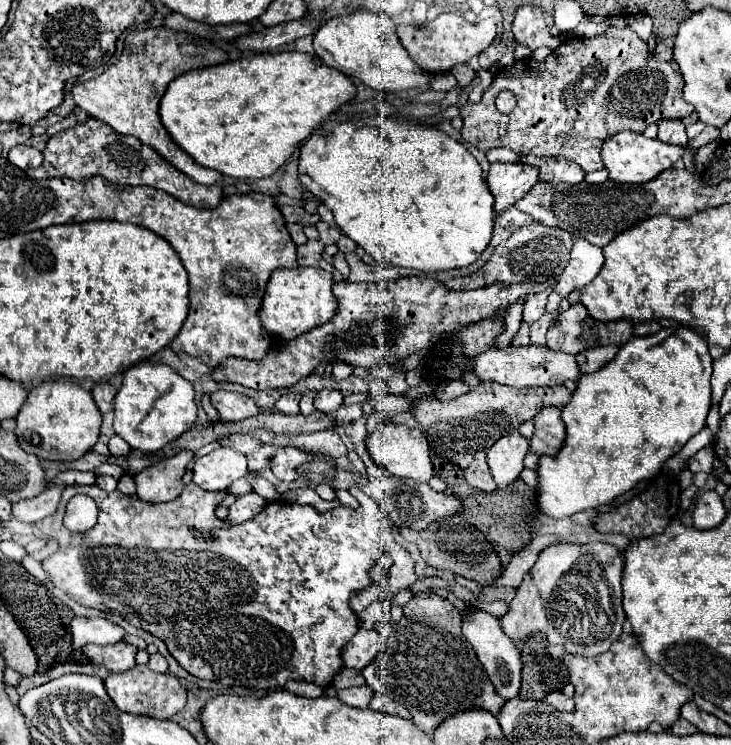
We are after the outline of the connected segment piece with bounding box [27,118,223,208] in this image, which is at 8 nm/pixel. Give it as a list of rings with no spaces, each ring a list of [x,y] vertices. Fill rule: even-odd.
[[[87,118],[85,122],[77,124],[75,128],[63,130],[57,136],[51,136],[47,140],[47,146],[43,150],[43,164],[39,168],[29,168],[27,174],[31,178],[73,178],[73,180],[87,180],[93,176],[101,176],[113,184],[125,186],[139,186],[149,184],[151,188],[159,188],[183,204],[195,206],[195,208],[215,208],[223,200],[221,186],[203,186],[193,182],[189,176],[173,168],[163,156],[155,154],[149,146],[141,144],[133,136],[123,136],[115,132],[111,126],[107,126],[101,120]]]

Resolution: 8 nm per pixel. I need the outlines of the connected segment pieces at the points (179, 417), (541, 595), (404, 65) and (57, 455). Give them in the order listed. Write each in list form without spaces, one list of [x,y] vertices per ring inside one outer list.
[[[141,362],[137,366],[131,366],[125,376],[123,376],[123,386],[115,396],[115,422],[113,428],[117,436],[121,436],[133,450],[141,450],[143,454],[153,454],[159,452],[165,444],[171,440],[179,438],[183,432],[187,432],[193,422],[197,420],[197,402],[195,402],[195,390],[193,386],[173,372],[165,364],[151,364],[151,362]]]
[[[589,542],[583,546],[577,544],[555,544],[545,548],[535,566],[525,574],[521,586],[517,588],[515,598],[509,604],[509,611],[501,618],[503,632],[515,640],[525,642],[531,634],[547,634],[551,644],[567,646],[569,654],[583,658],[593,658],[599,652],[607,652],[609,646],[621,636],[621,626],[625,612],[621,608],[621,582],[623,582],[623,562],[619,550],[611,544]]]
[[[353,12],[349,16],[331,18],[319,28],[313,40],[315,54],[331,68],[359,78],[365,86],[381,92],[401,92],[429,84],[429,74],[423,72],[411,56],[401,48],[395,34],[395,22],[379,12]]]
[[[47,380],[33,388],[17,416],[17,438],[25,452],[31,452],[45,460],[69,462],[85,456],[99,440],[101,412],[81,384],[71,380]]]

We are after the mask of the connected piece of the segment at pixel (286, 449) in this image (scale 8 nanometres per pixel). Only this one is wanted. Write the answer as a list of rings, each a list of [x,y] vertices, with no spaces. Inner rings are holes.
[[[281,446],[277,448],[277,454],[271,460],[271,470],[279,480],[299,480],[301,474],[297,472],[297,466],[309,462],[313,458],[313,452],[309,450],[301,450],[295,446]]]

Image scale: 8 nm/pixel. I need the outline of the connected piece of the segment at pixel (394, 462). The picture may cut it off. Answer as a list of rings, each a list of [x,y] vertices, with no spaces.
[[[389,422],[367,436],[367,450],[391,476],[411,478],[415,482],[429,482],[435,476],[427,438],[419,428],[407,428]]]

